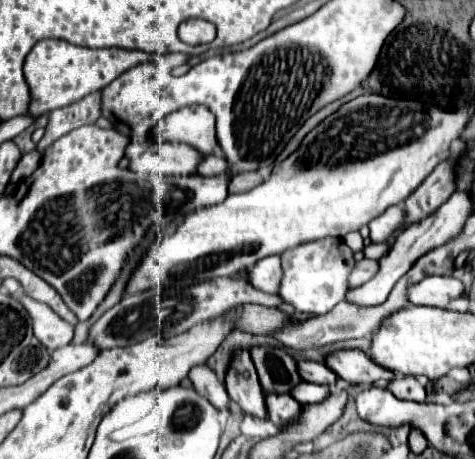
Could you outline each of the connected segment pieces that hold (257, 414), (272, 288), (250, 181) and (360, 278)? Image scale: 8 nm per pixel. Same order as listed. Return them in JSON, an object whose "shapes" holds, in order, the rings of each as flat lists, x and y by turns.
{"shapes":[[[236,352,236,360,232,360,232,368,228,368,226,390,228,396,242,408,244,414,262,420,268,418,264,390,260,386,250,352]],[[268,256,256,262,254,268,248,272,252,276,252,286,264,290,268,294,276,294,280,286,280,256]],[[242,172,242,174,236,174,232,180,230,180,230,186,228,186,228,192,230,194,238,194,238,192,246,192,246,190,252,190,254,186,262,184,262,176,258,172]],[[362,258,354,264,348,280,350,280,350,288,356,288,364,282,368,282,368,278,372,278,376,274,376,260,370,258]]]}

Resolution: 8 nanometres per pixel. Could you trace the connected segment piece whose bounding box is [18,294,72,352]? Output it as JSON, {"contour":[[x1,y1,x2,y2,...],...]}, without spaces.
{"contour":[[28,294,18,296,18,302,26,308,32,318,34,336,52,352,58,346,64,346,72,340,72,324,62,320,48,304,30,298]]}

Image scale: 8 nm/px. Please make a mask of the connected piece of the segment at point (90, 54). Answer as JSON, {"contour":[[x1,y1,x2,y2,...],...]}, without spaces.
{"contour":[[42,40,26,56,24,76,28,78,32,102,36,102,36,88,96,88,96,90,102,90,114,78,118,78,124,70,130,70,132,66,154,62,166,70,171,70,187,60,188,56,181,53,158,55,140,52,140,50,124,50,124,48,84,48,84,46,74,46,66,40]]}

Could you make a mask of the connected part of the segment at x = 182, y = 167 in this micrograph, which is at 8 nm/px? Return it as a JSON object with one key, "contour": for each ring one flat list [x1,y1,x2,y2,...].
{"contour":[[184,142,152,144,150,150,144,152,140,158,130,160,128,170,158,172,160,176,192,174,192,172,196,172,196,160,200,160,198,150]]}

